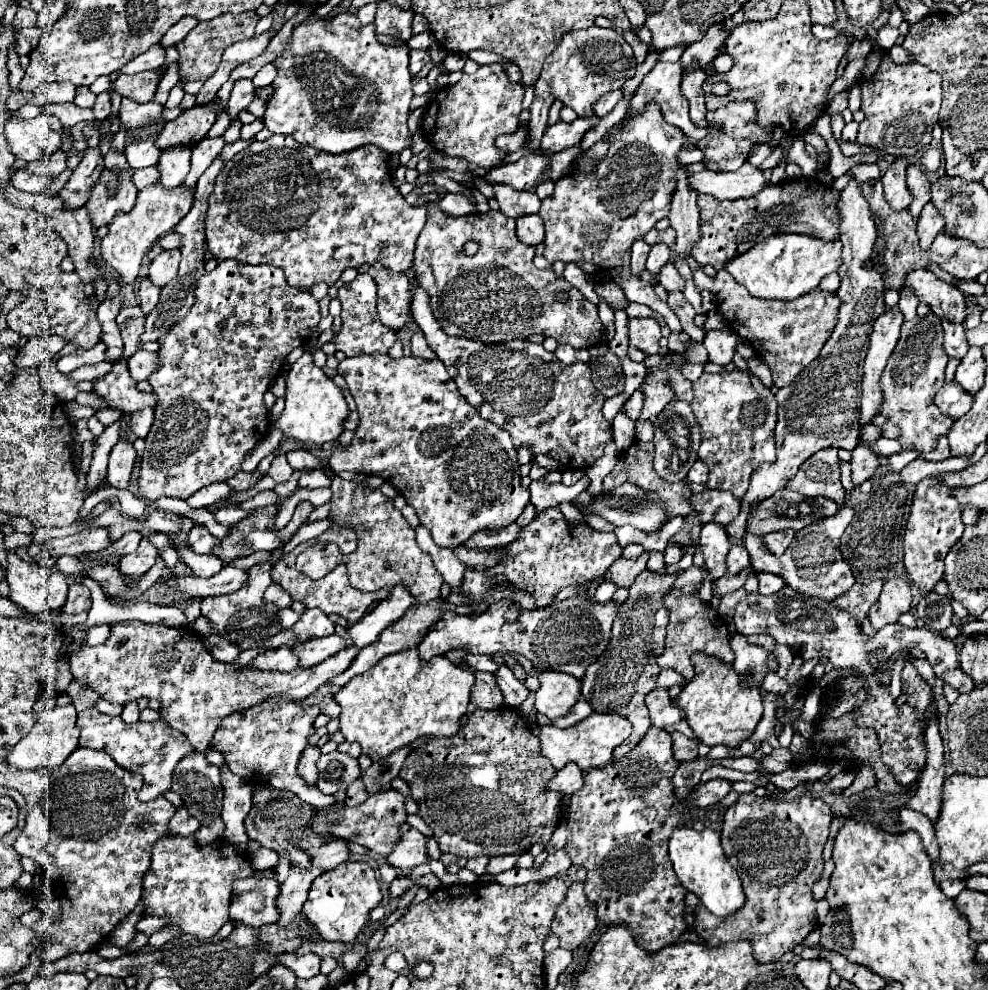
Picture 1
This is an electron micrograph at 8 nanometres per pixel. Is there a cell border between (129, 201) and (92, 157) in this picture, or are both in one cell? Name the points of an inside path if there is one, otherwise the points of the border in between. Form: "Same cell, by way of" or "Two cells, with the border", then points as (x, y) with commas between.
Two cells, with the border (84, 207), (103, 169), (107, 167)

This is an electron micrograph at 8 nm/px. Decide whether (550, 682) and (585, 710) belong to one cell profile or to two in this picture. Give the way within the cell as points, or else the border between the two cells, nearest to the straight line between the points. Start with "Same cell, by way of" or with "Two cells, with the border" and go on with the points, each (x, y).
Two cells, with the border (553, 721), (567, 715), (573, 708), (573, 705), (576, 705), (577, 701), (582, 698)

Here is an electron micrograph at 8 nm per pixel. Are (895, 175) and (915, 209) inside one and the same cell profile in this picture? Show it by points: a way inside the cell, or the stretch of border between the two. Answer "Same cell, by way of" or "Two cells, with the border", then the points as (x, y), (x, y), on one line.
Two cells, with the border (907, 210), (907, 207), (909, 207), (909, 205), (913, 202), (912, 195), (909, 193), (906, 184), (906, 172), (909, 165)

